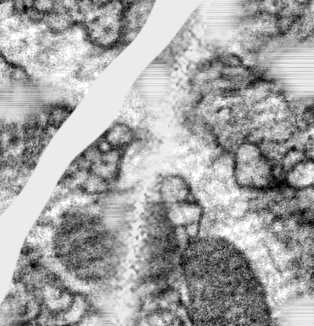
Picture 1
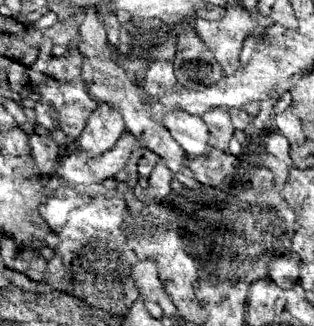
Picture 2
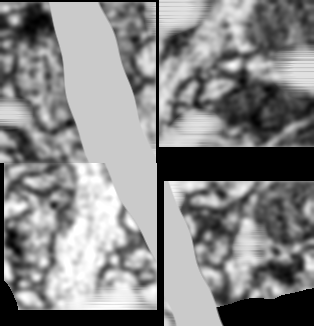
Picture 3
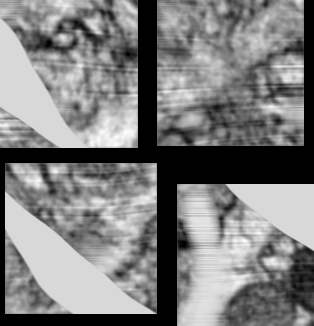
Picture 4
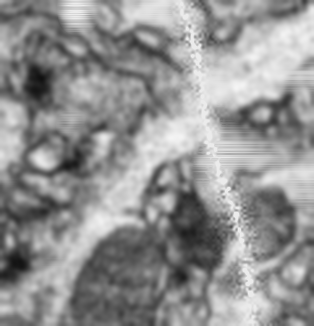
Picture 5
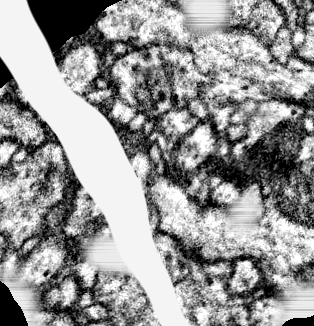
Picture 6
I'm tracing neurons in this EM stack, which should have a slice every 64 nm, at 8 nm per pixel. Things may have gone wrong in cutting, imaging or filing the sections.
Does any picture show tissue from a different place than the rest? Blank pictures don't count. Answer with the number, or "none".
none

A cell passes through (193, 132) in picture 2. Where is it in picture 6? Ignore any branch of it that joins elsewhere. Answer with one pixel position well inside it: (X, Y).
(191, 153)

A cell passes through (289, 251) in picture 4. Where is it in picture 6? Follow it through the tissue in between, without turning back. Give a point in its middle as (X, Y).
(228, 194)

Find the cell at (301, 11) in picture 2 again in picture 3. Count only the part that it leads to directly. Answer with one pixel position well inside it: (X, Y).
(31, 300)

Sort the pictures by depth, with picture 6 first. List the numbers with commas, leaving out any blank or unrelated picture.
6, 4, 1, 5, 3, 2

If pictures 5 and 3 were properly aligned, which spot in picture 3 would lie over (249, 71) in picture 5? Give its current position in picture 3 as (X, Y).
(93, 216)

